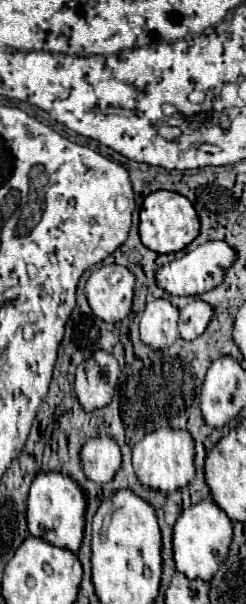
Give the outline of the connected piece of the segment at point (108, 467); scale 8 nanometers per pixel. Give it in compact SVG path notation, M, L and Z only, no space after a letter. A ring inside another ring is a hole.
M93 437L79 451L83 473L95 483L109 483L121 465L119 455L121 451L111 437Z

